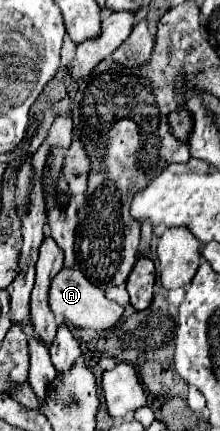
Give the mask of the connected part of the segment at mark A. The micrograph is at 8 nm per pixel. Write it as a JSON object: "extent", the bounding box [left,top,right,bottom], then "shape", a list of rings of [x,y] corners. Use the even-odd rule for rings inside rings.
{"extent":[50,267,124,331],"shape":[[[64,267],[52,281],[50,281],[50,311],[58,317],[58,319],[66,319],[66,323],[74,325],[74,327],[88,327],[94,331],[106,331],[110,327],[116,325],[116,321],[122,317],[124,307],[118,305],[116,301],[106,299],[104,291],[98,289],[96,285],[92,285],[84,273],[76,267]]]}

